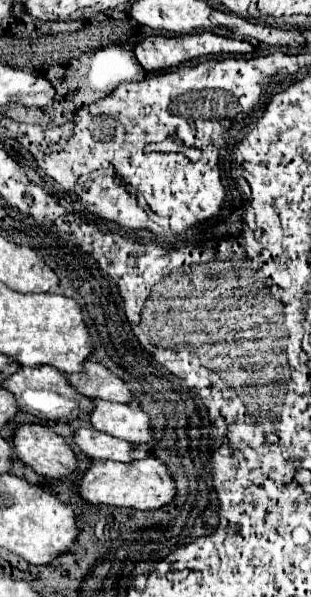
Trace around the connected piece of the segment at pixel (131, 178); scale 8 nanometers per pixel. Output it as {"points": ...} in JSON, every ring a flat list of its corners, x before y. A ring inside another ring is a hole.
{"points":[[274,53,246,60,207,60,171,72,147,74,141,82,121,84,113,94,81,108,71,124,71,136,75,140,79,136,79,148,73,140,73,148,59,154,59,158,73,160,69,164,73,168,71,184,81,204,101,220,123,228,149,230,157,236,183,234,199,222,219,216,225,204,225,188,217,166,219,136,231,128,237,114,249,114,261,102,266,80,285,66,289,56,295,56],[171,134,203,148,203,158,191,162,181,152,143,150,145,144,161,142],[137,150,141,150,141,170,125,170,125,160]]}

